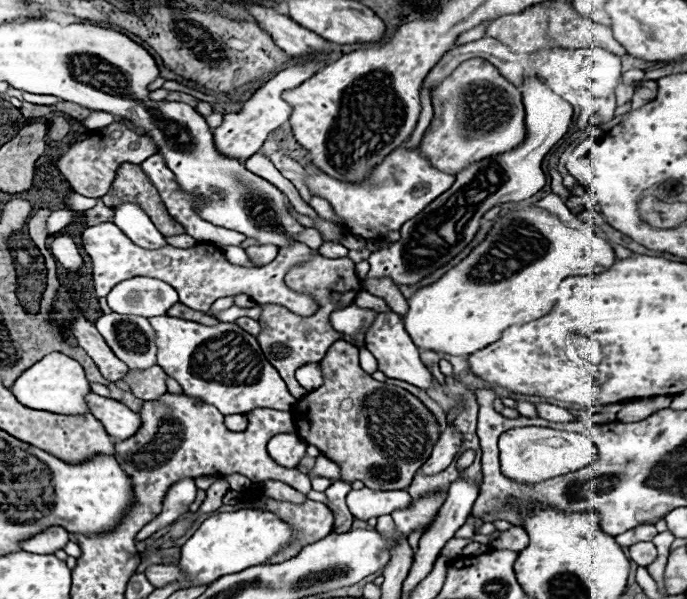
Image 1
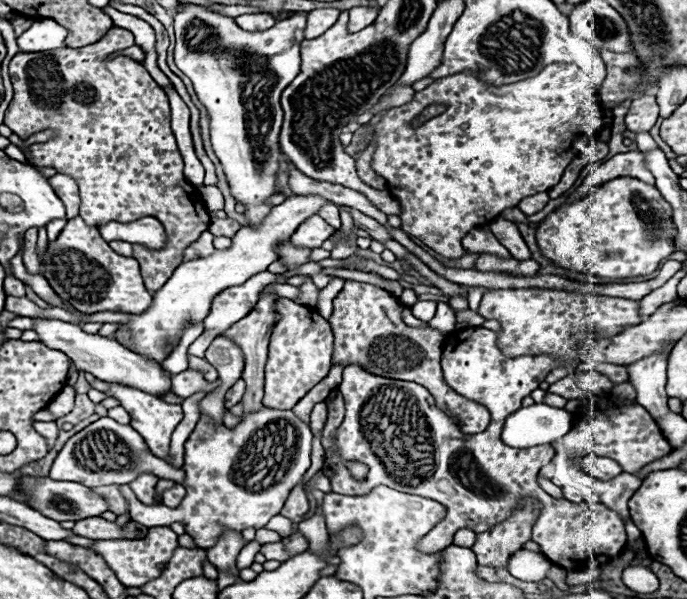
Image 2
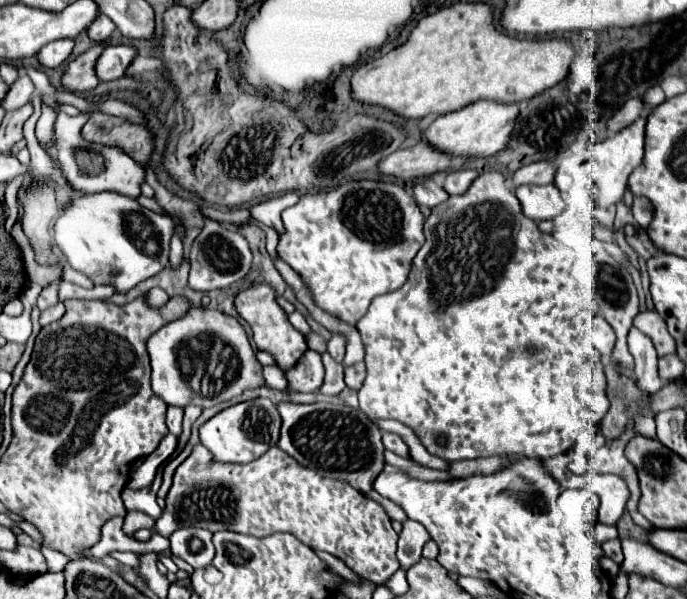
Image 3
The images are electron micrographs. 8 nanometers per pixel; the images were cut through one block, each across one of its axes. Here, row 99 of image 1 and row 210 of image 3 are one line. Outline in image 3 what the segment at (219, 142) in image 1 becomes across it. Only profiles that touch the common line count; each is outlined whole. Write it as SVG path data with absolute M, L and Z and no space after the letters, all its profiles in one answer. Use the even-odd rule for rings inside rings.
M288 192L288 194L282 194L282 196L276 196L276 198L270 198L266 202L260 202L256 206L250 208L252 212L252 218L260 224L266 224L266 226L272 226L278 234L284 234L284 226L282 226L282 220L280 220L280 212L284 208L290 208L298 202L298 194L296 192Z

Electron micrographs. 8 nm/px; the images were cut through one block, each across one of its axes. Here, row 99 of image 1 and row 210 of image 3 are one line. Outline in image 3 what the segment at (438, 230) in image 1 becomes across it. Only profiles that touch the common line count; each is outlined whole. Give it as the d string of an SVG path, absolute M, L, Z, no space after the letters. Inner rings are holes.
M524 184L524 186L518 186L516 198L520 200L524 214L534 222L550 220L564 210L564 202L562 202L560 192L554 184L546 184L546 186Z

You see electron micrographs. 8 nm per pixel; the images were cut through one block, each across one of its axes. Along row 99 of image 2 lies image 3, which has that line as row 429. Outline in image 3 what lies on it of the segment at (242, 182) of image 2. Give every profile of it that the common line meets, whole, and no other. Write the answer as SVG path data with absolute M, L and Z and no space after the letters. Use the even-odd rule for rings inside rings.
M254 398L224 408L208 422L204 422L198 432L200 432L200 442L212 452L214 460L222 464L246 464L262 456L268 448L272 448L278 442L280 424L282 420L274 402L268 398Z

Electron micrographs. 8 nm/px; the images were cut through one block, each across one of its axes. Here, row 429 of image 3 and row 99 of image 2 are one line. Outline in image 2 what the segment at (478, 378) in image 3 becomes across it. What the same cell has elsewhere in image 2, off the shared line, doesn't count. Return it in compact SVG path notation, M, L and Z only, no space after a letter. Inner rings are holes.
M548 64L542 72L538 72L538 76L532 76L530 80L520 80L520 82L514 82L514 84L504 84L504 86L492 86L492 84L486 84L480 74L476 72L460 72L460 74L454 74L454 76L446 76L446 78L438 78L434 80L428 88L416 92L412 96L412 100L404 106L398 106L398 108L390 108L382 120L374 126L370 138L368 138L368 144L374 144L374 154L372 154L372 170L382 176L386 182L388 182L388 190L390 194L400 202L400 220L402 220L402 230L408 234L408 236L414 236L414 238L420 238L428 248L432 248L436 254L444 256L444 258L460 258L460 256L466 256L466 250L462 246L462 238L476 226L482 226L482 224L490 224L494 218L500 216L502 210L506 208L514 208L518 206L518 202L526 196L532 196L536 192L546 192L550 190L552 186L558 184L562 172L566 170L566 166L572 162L572 158L576 156L576 150L574 150L574 132L572 132L572 126L568 124L570 118L574 118L578 112L580 112L580 92L584 90L584 74L582 70L576 66L576 64ZM430 104L444 104L444 112L422 122L420 126L412 126L412 122L430 106Z

